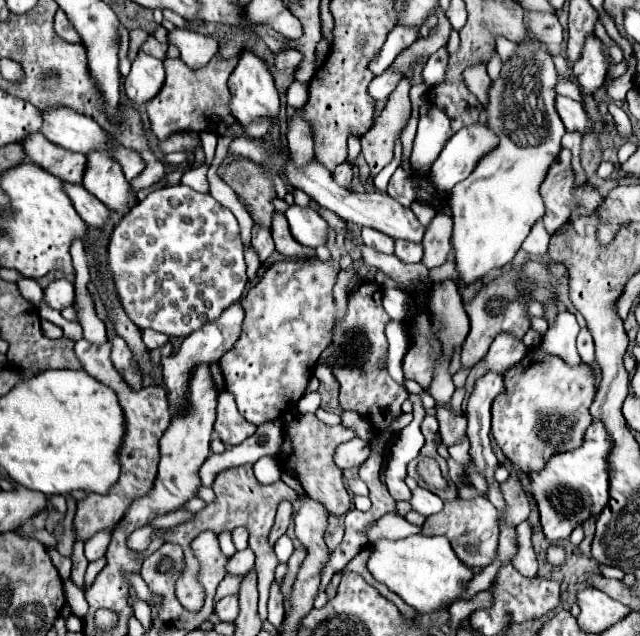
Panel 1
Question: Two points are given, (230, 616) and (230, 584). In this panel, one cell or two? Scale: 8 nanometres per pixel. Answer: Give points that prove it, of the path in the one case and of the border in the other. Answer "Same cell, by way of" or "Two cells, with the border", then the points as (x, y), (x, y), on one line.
Two cells, with the border (215, 601), (221, 600), (222, 598), (225, 598), (229, 595), (238, 594)

